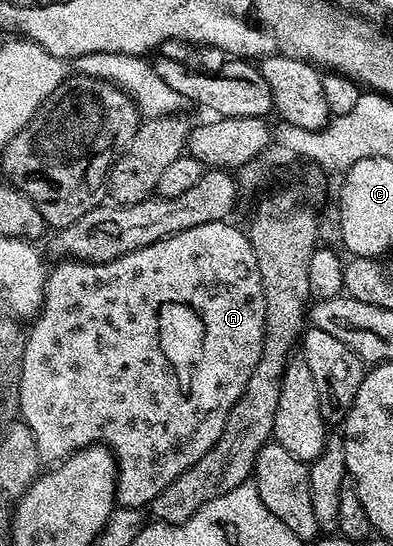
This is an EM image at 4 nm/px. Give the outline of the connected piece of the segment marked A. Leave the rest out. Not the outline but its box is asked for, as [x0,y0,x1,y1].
[19,220,265,510]

